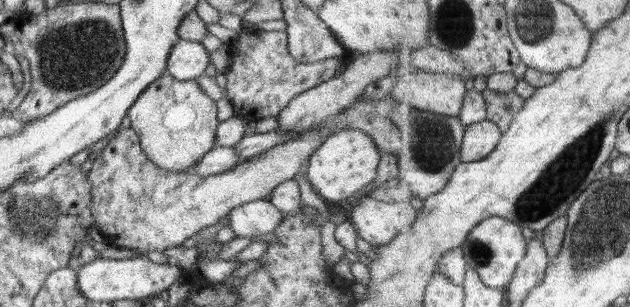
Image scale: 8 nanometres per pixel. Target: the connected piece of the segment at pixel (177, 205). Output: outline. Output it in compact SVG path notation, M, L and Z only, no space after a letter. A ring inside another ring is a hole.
M120 128L108 145L93 157L92 169L88 172L91 182L91 211L94 226L111 246L128 248L136 252L135 257L146 257L150 250L163 250L182 245L182 242L195 236L203 228L214 226L224 220L227 214L237 206L248 201L268 199L271 192L283 182L293 179L300 168L306 164L310 156L330 136L322 130L310 130L300 137L294 137L280 146L274 146L267 152L243 161L220 174L207 177L198 173L174 173L153 164L142 151L140 141L132 128Z

